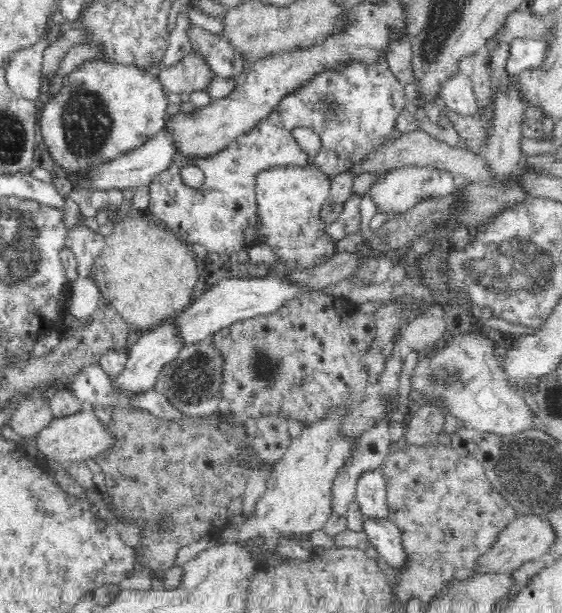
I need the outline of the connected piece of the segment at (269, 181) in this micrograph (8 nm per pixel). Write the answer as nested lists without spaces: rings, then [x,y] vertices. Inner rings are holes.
[[[281,165],[258,172],[255,190],[263,228],[258,244],[267,244],[284,266],[284,270],[305,268],[335,256],[335,241],[325,232],[327,223],[320,218],[320,210],[331,189],[331,177],[315,166]]]

